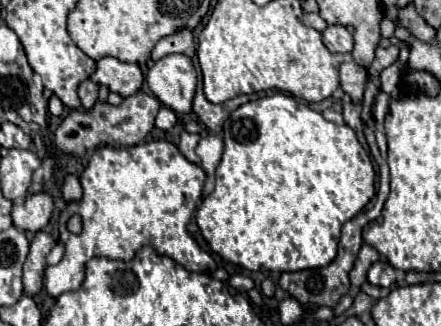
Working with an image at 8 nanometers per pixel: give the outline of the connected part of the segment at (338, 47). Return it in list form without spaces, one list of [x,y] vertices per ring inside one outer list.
[[[331,25],[323,31],[323,43],[331,53],[351,53],[353,51],[353,35],[343,25]]]

